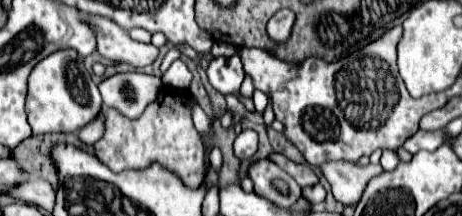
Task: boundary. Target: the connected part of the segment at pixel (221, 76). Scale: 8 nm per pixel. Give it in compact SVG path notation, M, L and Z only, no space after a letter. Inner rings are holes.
M239 55L233 57L217 57L207 67L209 83L223 95L237 93L243 81L243 63Z

